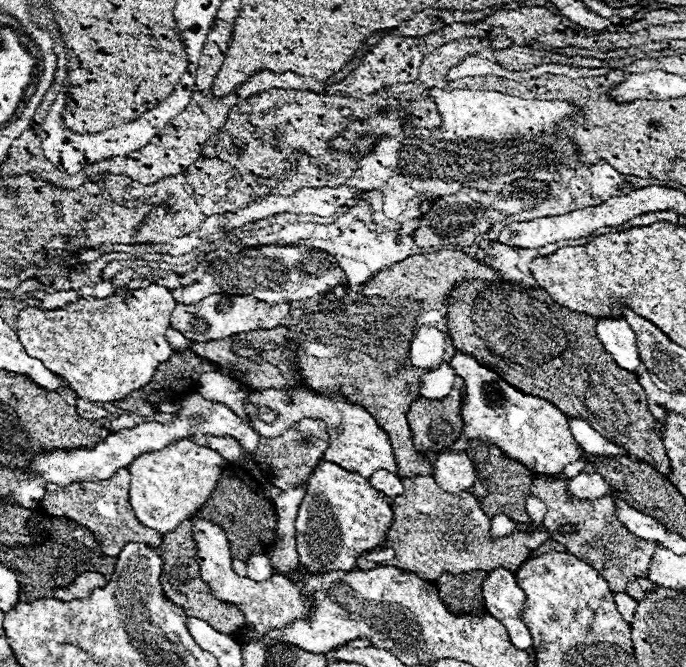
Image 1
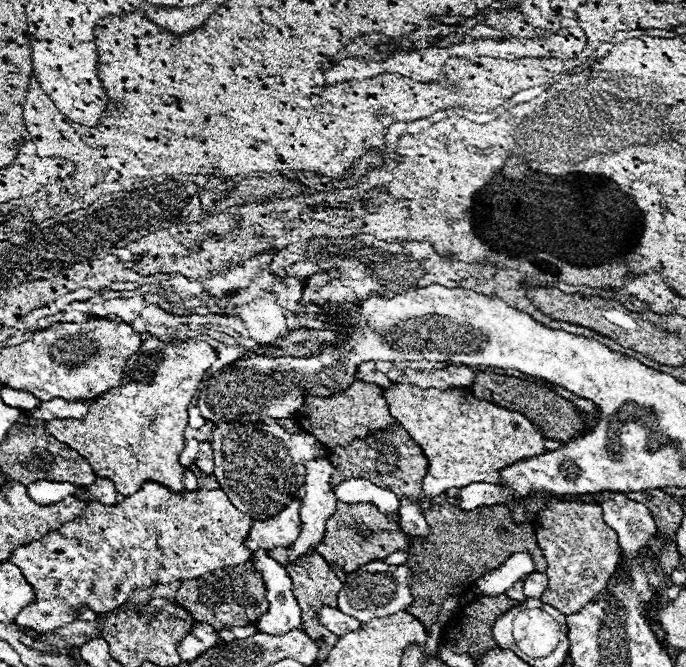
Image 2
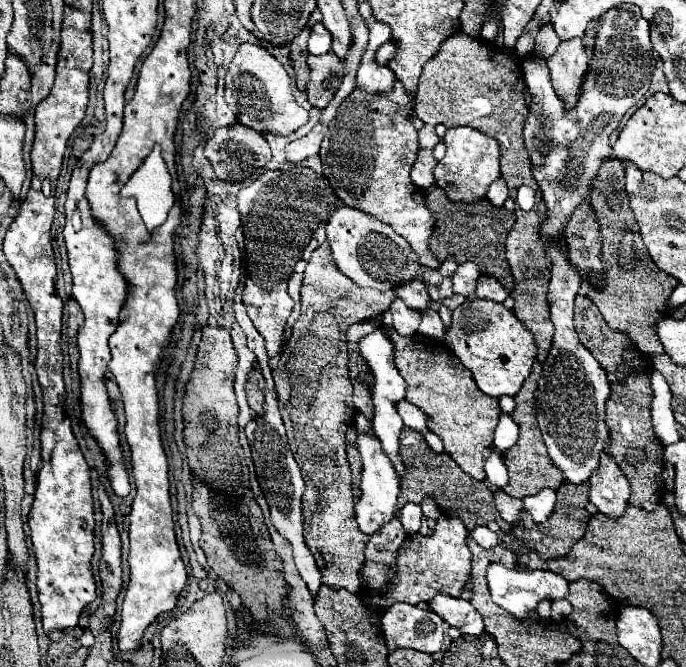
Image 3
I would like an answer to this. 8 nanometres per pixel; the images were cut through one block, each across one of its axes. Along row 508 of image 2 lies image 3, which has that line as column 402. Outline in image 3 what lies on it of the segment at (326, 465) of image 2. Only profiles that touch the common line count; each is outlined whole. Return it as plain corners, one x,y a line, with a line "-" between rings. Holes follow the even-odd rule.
394,298
392,306
390,306
390,314
394,320
392,326
396,328
398,334
416,334
418,332
418,324
420,324
420,316
422,316
420,310
408,308
402,300

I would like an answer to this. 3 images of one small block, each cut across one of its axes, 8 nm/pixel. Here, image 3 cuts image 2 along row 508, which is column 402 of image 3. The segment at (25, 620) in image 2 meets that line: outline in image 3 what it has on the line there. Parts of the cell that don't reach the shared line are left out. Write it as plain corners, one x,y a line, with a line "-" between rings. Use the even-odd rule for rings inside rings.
394,80
394,86
390,92
378,92
370,94
362,88
356,88
338,108
336,118
330,122
326,136
320,146
320,160
324,168
324,176
330,182
330,188
334,194
348,206
360,212
366,212
380,222
394,228
396,234
400,234
410,248
418,256
418,264
436,270
440,268
440,260
430,252
430,236
434,230
434,218
430,210
426,208
426,190
418,188
410,180
410,168
416,162
418,156
418,128
412,124
412,104
414,96
406,92
400,80

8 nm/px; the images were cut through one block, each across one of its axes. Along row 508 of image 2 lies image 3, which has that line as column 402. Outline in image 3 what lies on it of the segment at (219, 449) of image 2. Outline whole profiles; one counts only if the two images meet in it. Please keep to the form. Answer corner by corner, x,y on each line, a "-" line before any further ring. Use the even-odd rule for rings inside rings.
344,206
332,210
326,226
326,236
332,248
332,256
342,274
346,274
358,286
370,286
382,292
394,290
398,284
410,278
420,278
432,284
440,284
442,278
450,278
458,268
454,260
442,262
442,268
438,270
422,268
418,262
414,262
414,252
410,252
406,240
402,240
402,236
398,236
388,224
382,224
380,220
374,220
364,212
350,210

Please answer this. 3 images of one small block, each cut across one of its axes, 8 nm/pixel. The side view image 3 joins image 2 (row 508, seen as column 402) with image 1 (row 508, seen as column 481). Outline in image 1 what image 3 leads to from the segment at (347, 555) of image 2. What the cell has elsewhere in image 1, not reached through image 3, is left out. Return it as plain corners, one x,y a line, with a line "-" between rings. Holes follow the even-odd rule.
414,476
402,478
404,492
392,500
392,526
386,534
386,546
365,554
367,560
358,556
356,566
360,570
370,568
368,561
376,565
390,564
406,572
414,572
424,580
436,580
444,572
472,572
484,568
508,568
516,572
530,552
540,548
550,540
548,530
536,530
534,534
514,532
504,538
490,538
490,520
480,510
478,500
468,494
448,494
444,492
432,476
-
392,548
392,549
391,549
-
394,550
394,551
393,551
-
394,558
394,560
392,560

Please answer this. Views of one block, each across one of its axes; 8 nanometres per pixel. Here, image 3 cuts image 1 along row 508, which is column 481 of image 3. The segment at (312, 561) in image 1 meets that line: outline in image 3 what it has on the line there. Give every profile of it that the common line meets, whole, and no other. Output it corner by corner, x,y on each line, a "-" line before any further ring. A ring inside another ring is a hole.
470,298
454,310
444,342
472,372
476,386
492,398
516,396
522,382
530,376
536,358
532,332
514,316
512,310
506,310
504,304
486,298

